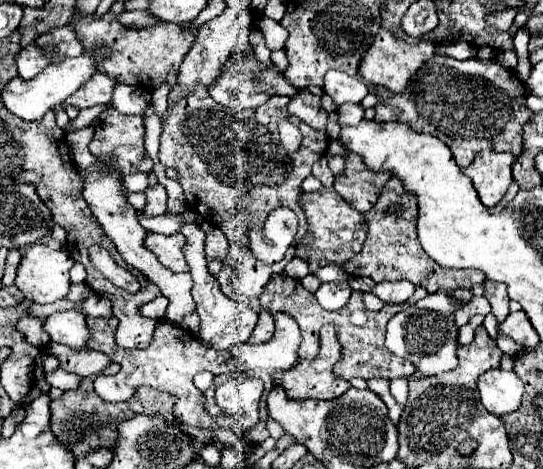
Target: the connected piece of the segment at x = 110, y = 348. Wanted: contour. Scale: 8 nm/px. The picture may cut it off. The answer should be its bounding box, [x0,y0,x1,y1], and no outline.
[86,318,246,438]

